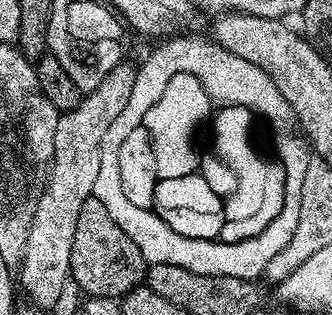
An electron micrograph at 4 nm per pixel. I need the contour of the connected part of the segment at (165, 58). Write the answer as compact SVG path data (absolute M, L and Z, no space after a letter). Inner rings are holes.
M176 42L175 45L170 45L168 50L162 50L156 54L148 66L145 66L142 75L136 75L136 89L130 92L130 101L122 113L110 124L110 128L106 128L106 136L102 140L102 164L98 167L98 180L94 180L92 197L102 200L102 204L106 204L106 212L110 212L110 216L114 216L114 224L118 224L122 228L122 232L126 232L126 236L130 236L130 240L134 240L134 244L138 244L138 252L144 254L145 263L178 264L178 268L186 268L190 272L198 272L206 276L238 276L239 278L256 280L263 275L266 264L270 264L272 257L278 256L278 252L282 252L282 248L286 248L286 244L290 244L290 236L294 236L294 228L298 224L298 208L302 204L302 176L306 176L306 164L309 157L309 147L306 145L305 139L298 133L297 121L293 117L290 104L287 103L286 97L279 92L274 80L262 72L262 68L234 56L229 50L223 50L215 42L211 42L209 45L205 45L203 42ZM182 70L192 71L198 78L203 78L204 89L212 90L214 103L217 107L244 106L259 117L261 114L262 117L268 118L268 126L272 129L272 138L276 141L276 154L280 157L281 163L279 162L279 165L284 171L284 183L288 198L287 206L284 208L284 216L274 216L268 234L264 234L264 238L256 238L256 242L244 242L244 246L208 246L208 242L188 242L188 238L179 238L177 234L172 234L172 230L168 230L168 226L164 224L163 220L157 220L153 213L138 210L136 206L132 205L132 202L129 202L129 197L125 197L124 190L120 189L118 184L118 155L121 154L122 138L129 135L137 123L141 122L146 107L152 105L156 98L159 98L166 79L171 74L176 74L177 71Z

